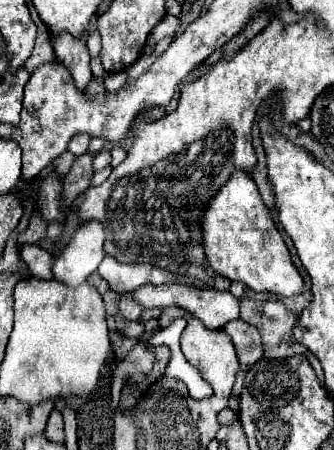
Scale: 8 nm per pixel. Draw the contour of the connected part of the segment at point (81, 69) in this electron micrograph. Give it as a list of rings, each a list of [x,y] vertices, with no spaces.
[[[62,33],[58,37],[52,39],[52,47],[56,53],[56,59],[68,67],[76,87],[80,91],[86,89],[86,85],[92,79],[92,71],[90,71],[90,55],[88,55],[88,47],[84,41],[76,41],[74,37],[70,37],[68,33]]]

